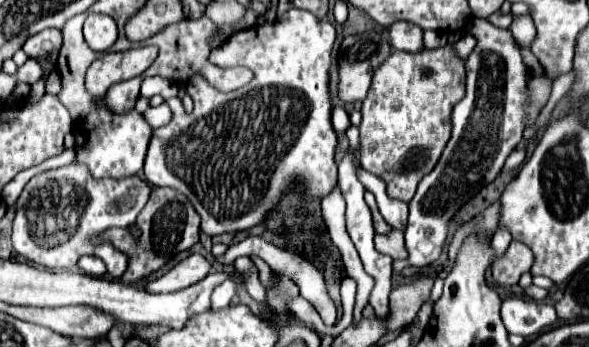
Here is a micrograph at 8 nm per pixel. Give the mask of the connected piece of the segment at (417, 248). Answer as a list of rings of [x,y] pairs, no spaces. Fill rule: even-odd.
[[[479,18],[469,22],[467,32],[477,38],[477,46],[465,62],[467,94],[453,108],[451,138],[437,166],[423,176],[417,194],[409,202],[409,226],[405,230],[409,257],[393,261],[394,273],[400,273],[407,266],[429,266],[441,256],[449,224],[455,214],[471,198],[475,198],[481,188],[497,178],[507,156],[523,140],[527,118],[525,106],[529,104],[527,84],[531,70],[525,66],[513,34]]]

